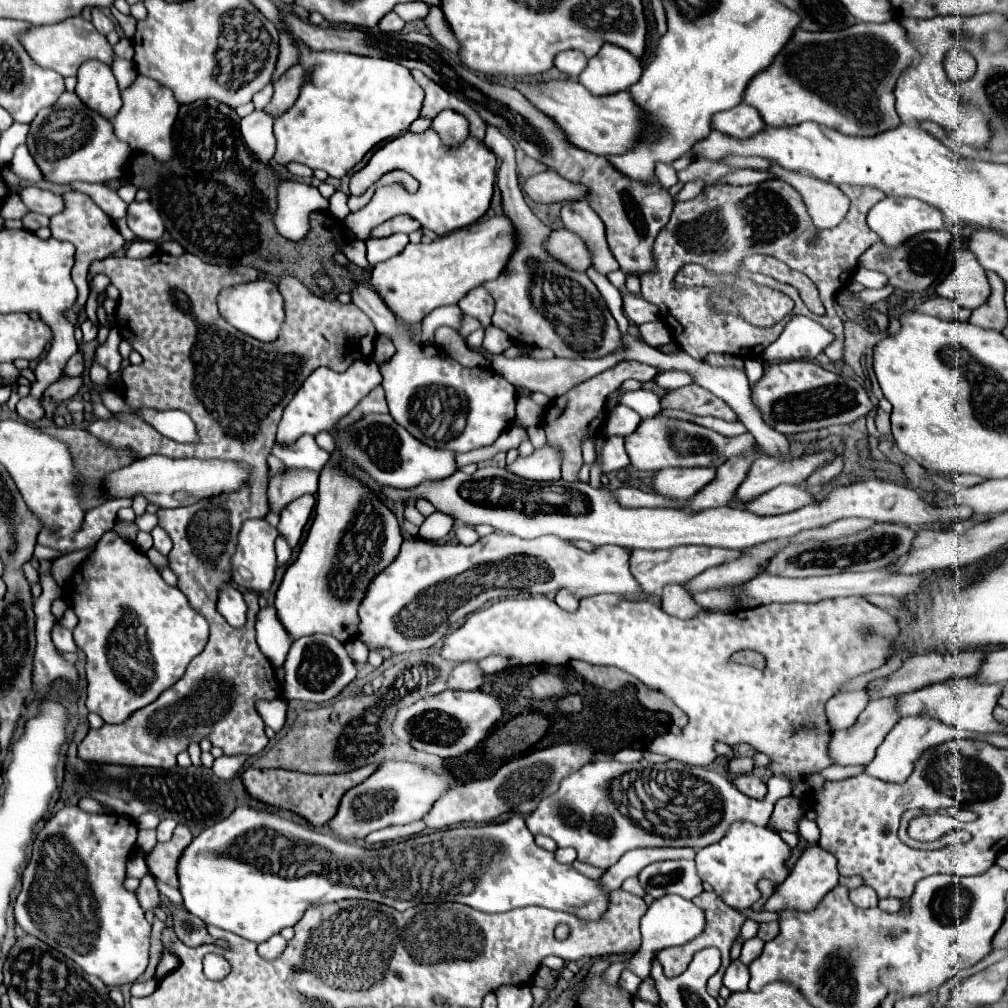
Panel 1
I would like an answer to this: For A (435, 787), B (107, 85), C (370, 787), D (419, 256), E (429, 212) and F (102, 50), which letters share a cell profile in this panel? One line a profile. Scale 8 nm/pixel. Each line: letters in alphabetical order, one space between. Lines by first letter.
A C
B
D
E
F

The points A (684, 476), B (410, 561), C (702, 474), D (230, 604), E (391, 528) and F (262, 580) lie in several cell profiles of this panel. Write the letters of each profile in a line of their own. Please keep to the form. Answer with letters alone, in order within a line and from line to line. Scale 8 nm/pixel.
A C
B
D
E
F

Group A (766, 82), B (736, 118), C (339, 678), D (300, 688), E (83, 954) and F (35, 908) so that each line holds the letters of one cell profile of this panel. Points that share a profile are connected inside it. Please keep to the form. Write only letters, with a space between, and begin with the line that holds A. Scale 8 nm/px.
A
B
C D
E F

